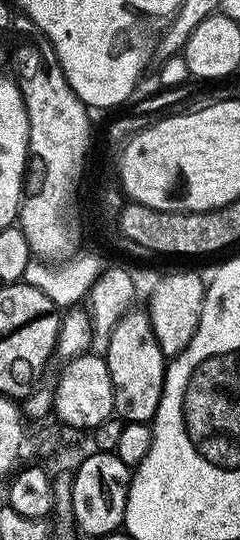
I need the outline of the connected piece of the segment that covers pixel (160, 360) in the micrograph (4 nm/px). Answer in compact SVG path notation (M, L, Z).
M136 309L126 312L118 321L111 336L109 336L109 347L105 352L106 367L112 376L114 392L114 408L123 421L149 423L159 406L160 396L163 394L163 382L166 372L166 357L156 340L154 329L151 326L149 315L145 311Z

